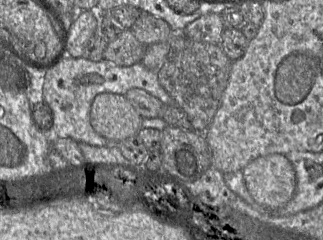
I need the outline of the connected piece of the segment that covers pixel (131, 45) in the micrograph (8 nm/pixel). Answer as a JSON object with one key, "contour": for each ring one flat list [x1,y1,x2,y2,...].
{"contour":[[126,29,107,44,103,59,118,66,130,66,141,62,145,49,146,45,138,41,130,29]]}

